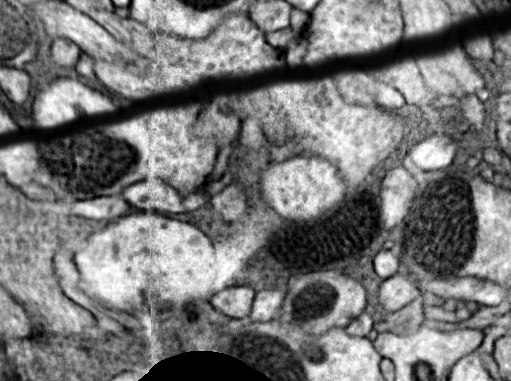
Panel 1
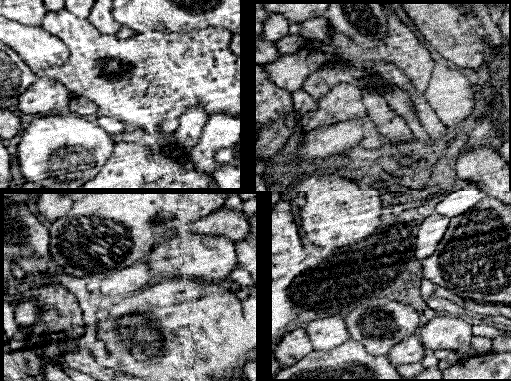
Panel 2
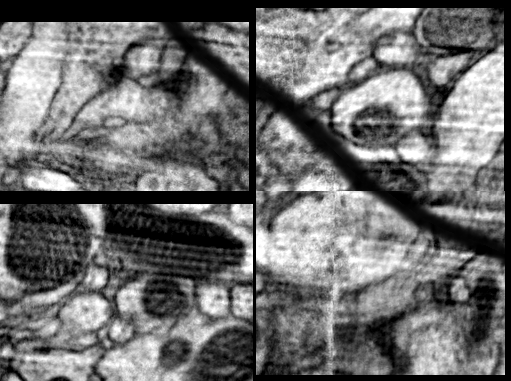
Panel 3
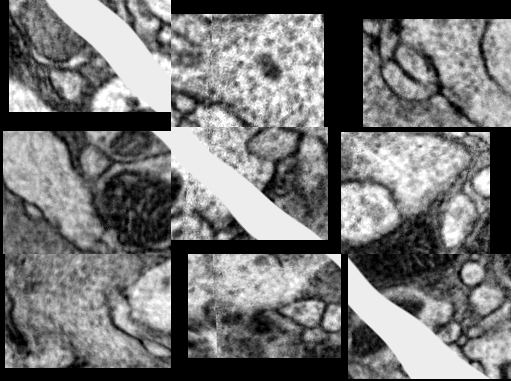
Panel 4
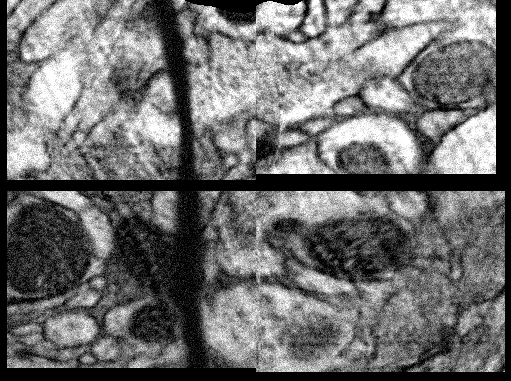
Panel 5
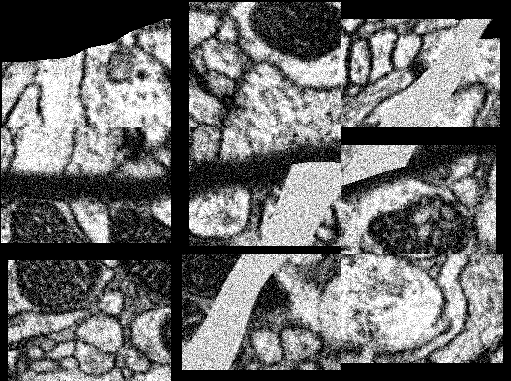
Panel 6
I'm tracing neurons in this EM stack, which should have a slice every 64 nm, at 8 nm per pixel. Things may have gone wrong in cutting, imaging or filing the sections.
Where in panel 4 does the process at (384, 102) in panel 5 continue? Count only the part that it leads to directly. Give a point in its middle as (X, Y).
(144, 23)

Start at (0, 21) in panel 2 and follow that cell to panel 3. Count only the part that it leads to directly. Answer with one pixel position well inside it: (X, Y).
(399, 12)

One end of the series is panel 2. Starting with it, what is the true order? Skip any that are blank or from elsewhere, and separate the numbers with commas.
2, 5, 3, 6, 1, 4

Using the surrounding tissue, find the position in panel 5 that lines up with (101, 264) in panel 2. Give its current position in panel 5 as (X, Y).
(354, 267)

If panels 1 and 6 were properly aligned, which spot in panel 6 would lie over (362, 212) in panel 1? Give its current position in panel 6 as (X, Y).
(130, 235)

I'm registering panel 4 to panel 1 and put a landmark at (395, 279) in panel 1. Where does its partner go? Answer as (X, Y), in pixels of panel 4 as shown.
(483, 288)

